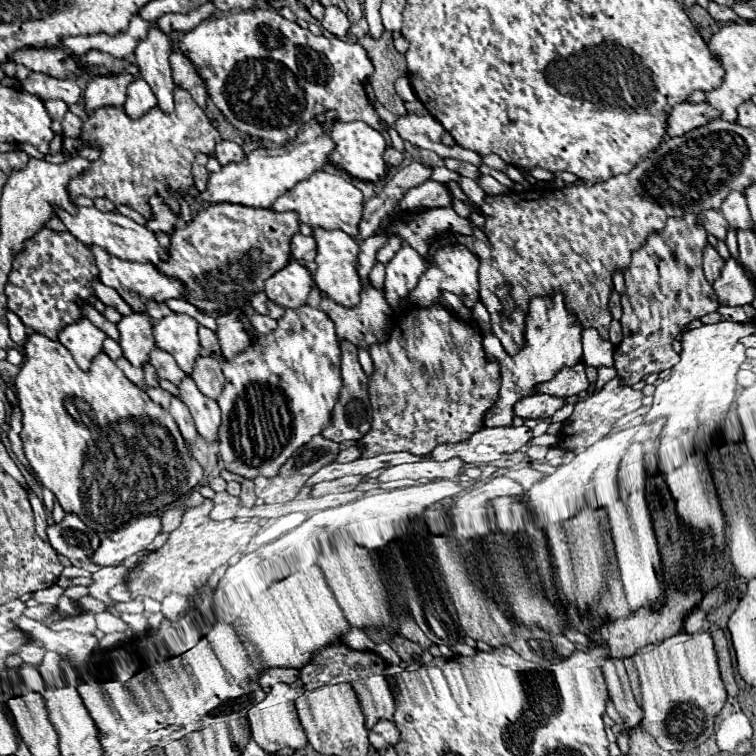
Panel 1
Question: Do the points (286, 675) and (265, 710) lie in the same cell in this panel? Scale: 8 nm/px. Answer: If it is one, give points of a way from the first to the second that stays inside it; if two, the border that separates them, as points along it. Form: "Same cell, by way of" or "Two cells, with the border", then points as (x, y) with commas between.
Two cells, with the border (266, 692), (268, 692), (274, 685), (278, 683), (296, 684)

